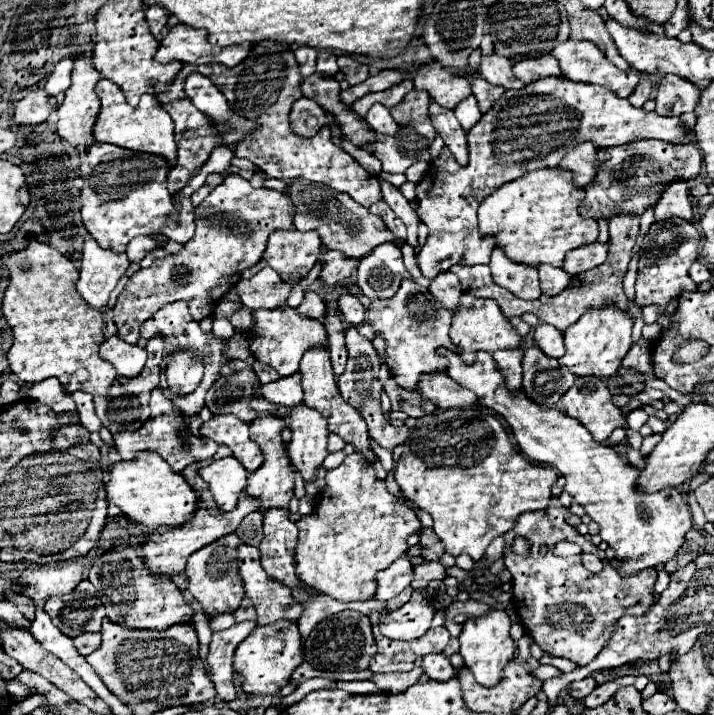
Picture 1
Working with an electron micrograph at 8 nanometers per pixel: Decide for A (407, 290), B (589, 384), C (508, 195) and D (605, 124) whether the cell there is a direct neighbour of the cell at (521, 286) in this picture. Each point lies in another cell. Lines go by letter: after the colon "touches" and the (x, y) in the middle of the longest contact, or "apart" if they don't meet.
A: apart
B: apart
C: touches (513, 259)
D: touches (490, 255)

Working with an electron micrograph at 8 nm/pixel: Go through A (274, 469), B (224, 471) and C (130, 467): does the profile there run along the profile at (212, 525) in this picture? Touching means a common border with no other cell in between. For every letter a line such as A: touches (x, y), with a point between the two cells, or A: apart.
A: touches (255, 497)
B: touches (235, 504)
C: touches (187, 520)

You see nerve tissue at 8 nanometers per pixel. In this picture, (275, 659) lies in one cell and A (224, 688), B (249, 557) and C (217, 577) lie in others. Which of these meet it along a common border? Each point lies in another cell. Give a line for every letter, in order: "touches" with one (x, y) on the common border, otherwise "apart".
A: touches (236, 647)
B: touches (276, 621)
C: apart

